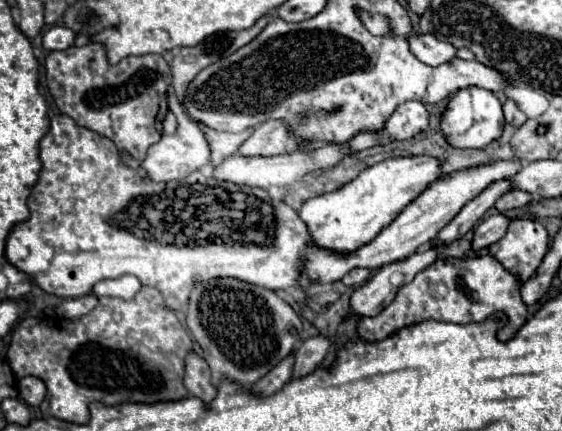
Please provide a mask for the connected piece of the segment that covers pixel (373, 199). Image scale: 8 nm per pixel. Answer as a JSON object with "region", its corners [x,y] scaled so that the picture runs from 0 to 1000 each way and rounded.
{"region":[[[721,362],[692,367],[660,390],[649,390],[632,418],[607,432],[596,445],[546,464],[532,501],[546,520],[557,561],[593,585],[628,585],[660,561],[685,524],[692,524],[706,497],[735,469],[760,432],[785,418],[788,371],[774,362]]]}

